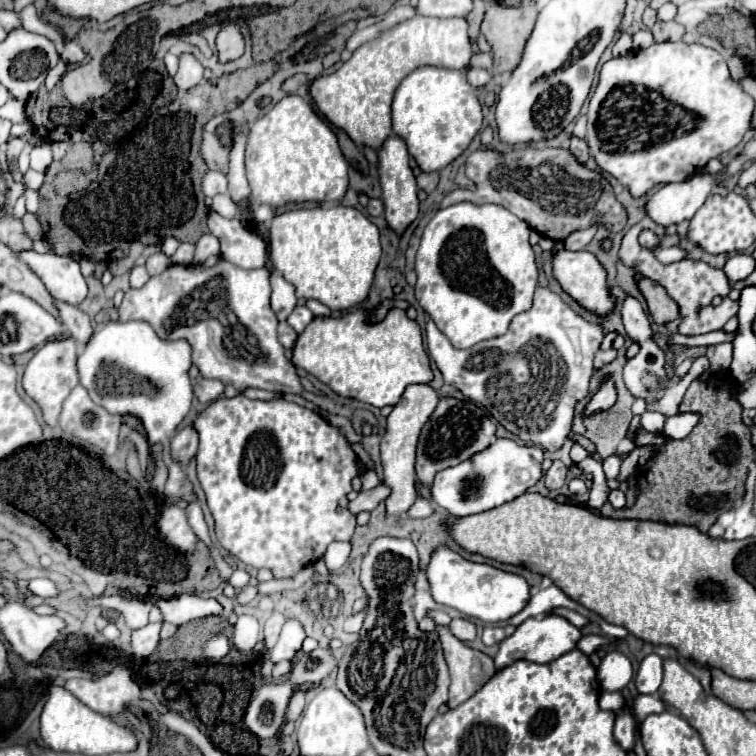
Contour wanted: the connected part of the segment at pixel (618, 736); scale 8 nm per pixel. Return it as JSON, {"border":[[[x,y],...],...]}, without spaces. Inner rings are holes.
{"border":[[[623,707],[623,711],[617,713],[617,719],[615,719],[615,741],[627,753],[631,753],[633,747],[635,747],[635,723],[633,723],[633,713],[631,713],[629,707]]]}

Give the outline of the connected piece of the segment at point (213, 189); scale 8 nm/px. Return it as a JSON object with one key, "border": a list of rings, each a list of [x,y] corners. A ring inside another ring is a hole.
{"border":[[[207,171],[207,173],[203,175],[201,187],[203,187],[203,193],[205,193],[207,197],[225,193],[225,191],[227,191],[227,177],[225,177],[223,173],[219,173],[219,171]]]}

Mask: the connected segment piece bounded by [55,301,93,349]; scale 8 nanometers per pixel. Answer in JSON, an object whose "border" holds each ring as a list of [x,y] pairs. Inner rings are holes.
{"border":[[[59,301],[59,303],[55,303],[55,305],[57,305],[57,309],[59,309],[59,317],[61,317],[61,321],[65,323],[69,335],[71,335],[71,337],[79,343],[79,347],[83,349],[83,347],[87,345],[87,341],[91,339],[91,335],[93,335],[93,327],[91,327],[89,315],[83,313],[81,309],[69,305],[69,303],[63,303],[63,301]]]}

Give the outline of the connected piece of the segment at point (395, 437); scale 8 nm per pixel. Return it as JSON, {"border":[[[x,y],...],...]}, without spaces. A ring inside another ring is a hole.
{"border":[[[411,385],[409,389],[405,389],[401,401],[393,407],[391,415],[387,417],[387,431],[381,439],[381,465],[383,465],[383,483],[391,489],[391,495],[385,499],[389,515],[399,517],[417,499],[415,467],[413,467],[415,465],[417,437],[421,433],[421,427],[431,417],[433,409],[437,407],[437,401],[439,401],[439,397],[431,389],[431,385]]]}

